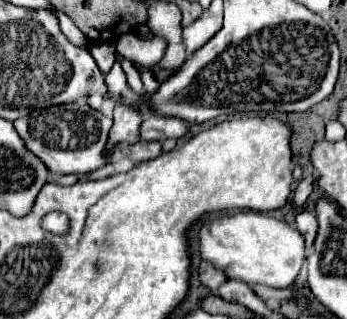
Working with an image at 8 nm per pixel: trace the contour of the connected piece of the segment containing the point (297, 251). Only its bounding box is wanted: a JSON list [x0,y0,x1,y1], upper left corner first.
[196,210,304,288]

